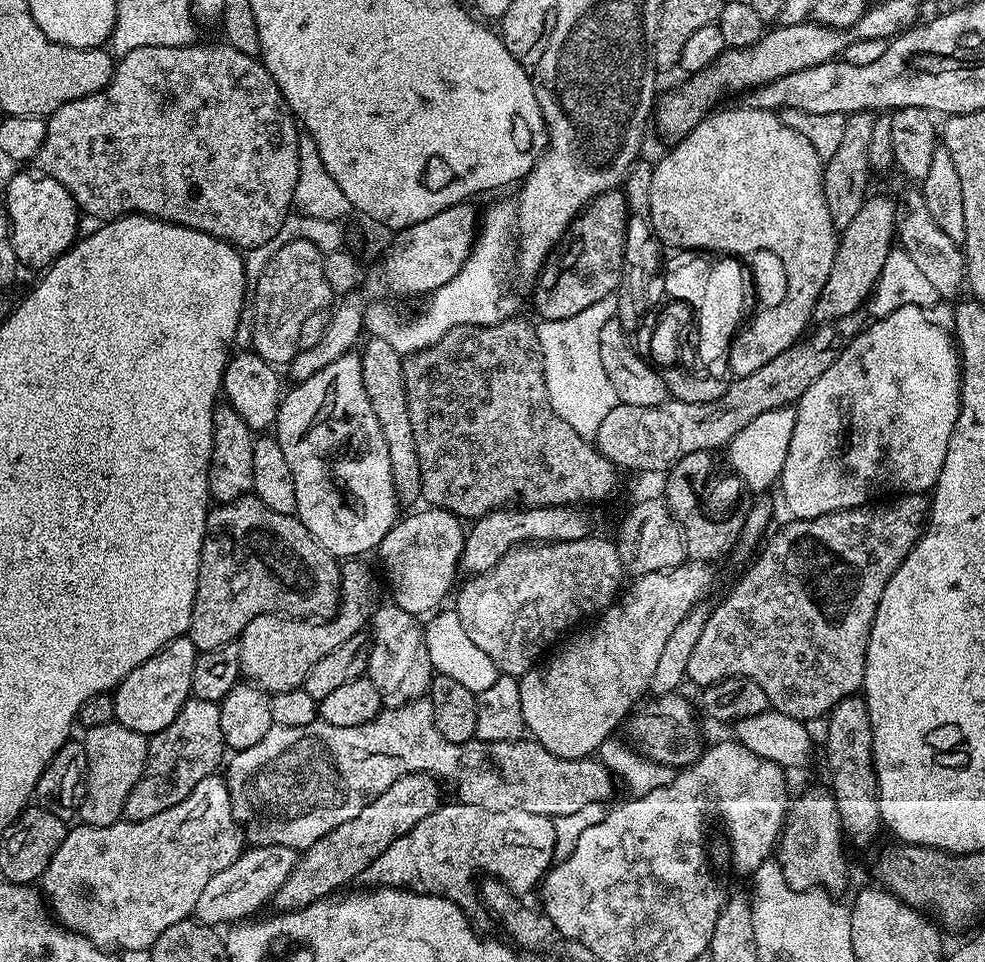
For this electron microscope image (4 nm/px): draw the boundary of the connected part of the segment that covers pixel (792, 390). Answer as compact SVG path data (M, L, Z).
M854 312L849 316L843 316L837 320L826 320L817 323L793 348L778 354L774 362L766 362L766 366L754 370L754 374L738 376L727 385L722 398L714 398L714 402L682 402L675 398L669 398L658 406L630 406L617 402L614 410L602 418L602 426L598 426L598 434L594 441L605 458L615 464L617 469L629 468L632 472L660 472L667 473L678 462L678 458L686 458L686 454L698 454L699 452L715 453L716 448L727 449L728 444L749 422L754 422L758 414L766 414L766 410L778 410L795 405L796 401L830 370L830 366L840 356L840 351L851 342L865 327L863 315Z

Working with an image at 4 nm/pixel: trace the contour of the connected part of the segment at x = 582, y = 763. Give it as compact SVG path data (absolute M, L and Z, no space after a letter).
M427 698L412 700L410 703L403 704L397 708L384 708L370 722L366 722L362 726L329 728L323 722L317 722L310 726L273 726L266 734L266 738L261 738L256 745L250 746L241 752L232 752L227 764L226 779L228 781L230 802L232 803L232 809L236 812L236 821L240 823L245 841L255 847L290 846L297 850L314 846L314 842L318 842L318 838L330 834L330 830L334 830L334 826L342 826L342 822L350 822L350 818L357 817L371 800L378 798L378 794L390 790L390 786L394 786L394 782L398 782L403 776L414 774L415 772L426 772L429 776L439 778L445 785L453 784L456 787L455 799L459 803L473 804L482 809L483 812L526 810L526 814L538 814L549 818L574 814L577 810L582 810L582 806L608 802L608 799L612 796L612 782L614 783L613 774L609 772L608 768L599 759L571 760L570 758L558 758L554 754L550 754L550 750L546 750L539 742L531 738L521 738L510 742L494 742L493 744L485 744L477 739L467 740L461 744L446 742L446 738L442 738L442 734L438 734L438 726L434 726L434 706L431 700Z

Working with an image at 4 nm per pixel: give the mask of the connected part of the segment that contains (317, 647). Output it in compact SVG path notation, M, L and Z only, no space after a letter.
M348 558L340 564L340 605L333 616L319 622L279 614L254 618L238 637L241 673L269 694L302 688L306 674L310 674L318 658L326 658L326 654L342 646L346 638L359 636L369 627L378 599L376 576L364 563L360 558Z

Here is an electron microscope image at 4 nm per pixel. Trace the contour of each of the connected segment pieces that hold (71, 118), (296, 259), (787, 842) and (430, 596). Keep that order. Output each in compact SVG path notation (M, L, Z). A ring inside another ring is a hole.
M191 42L180 46L139 46L137 49L130 50L124 56L119 57L118 63L112 69L112 77L110 82L101 92L90 94L86 98L78 98L66 102L62 106L58 106L58 110L54 110L51 116L46 120L46 134L42 146L36 151L35 167L38 169L39 175L49 176L58 182L62 182L62 186L66 186L66 190L74 198L76 207L80 209L85 217L93 216L96 222L107 222L109 220L117 220L120 216L153 216L155 220L164 220L167 224L177 224L178 226L186 226L193 228L199 232L210 234L219 240L227 240L233 248L237 250L245 250L244 248L260 248L263 244L268 244L280 231L284 228L284 223L288 220L288 211L293 211L294 205L294 186L298 186L298 150L300 149L301 129L298 127L298 121L288 108L288 103L284 101L282 90L278 90L278 86L274 82L274 78L266 69L263 63L257 57L250 54L242 54L242 50L234 50L234 46L230 46L226 42L220 44L198 44L199 42Z
M292 240L282 245L265 262L257 280L255 277L254 295L250 300L251 351L257 352L273 366L291 364L300 348L298 334L302 331L302 322L306 322L310 314L325 311L333 303L334 293L330 290L330 282L326 282L326 270L322 270L323 261L324 252L316 249L310 241Z
M827 787L812 788L791 801L788 819L780 832L774 859L794 891L824 889L839 894L848 884L848 860L844 857L846 837L840 826L838 806Z
M431 506L402 519L391 528L377 548L391 585L392 602L415 616L429 615L448 594L459 571L466 528L461 517Z

